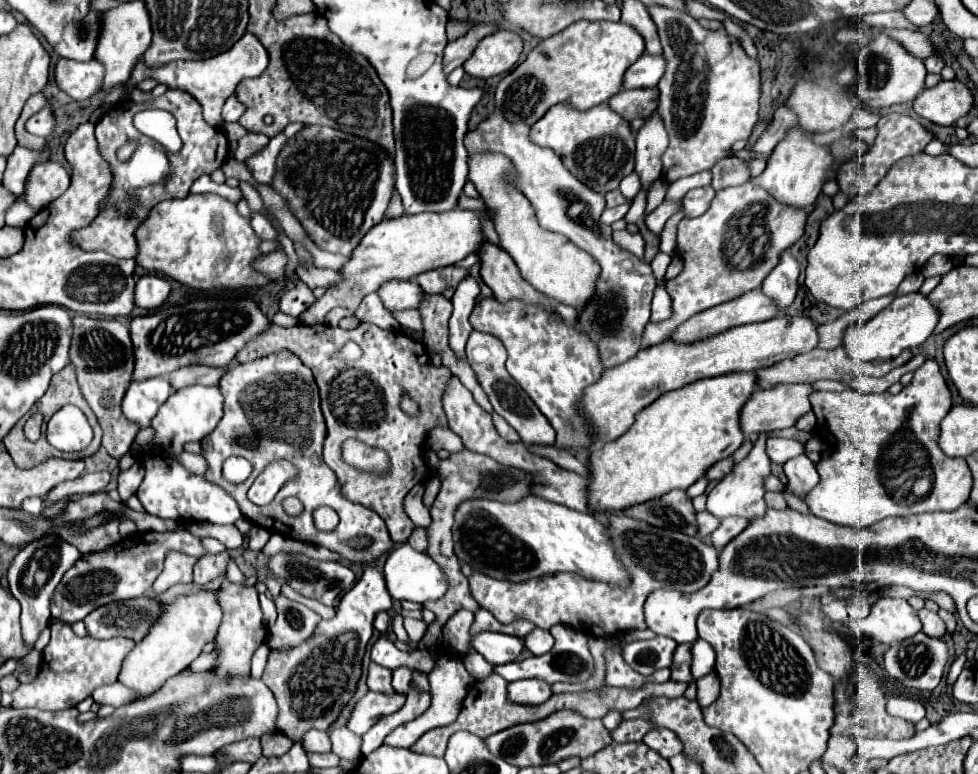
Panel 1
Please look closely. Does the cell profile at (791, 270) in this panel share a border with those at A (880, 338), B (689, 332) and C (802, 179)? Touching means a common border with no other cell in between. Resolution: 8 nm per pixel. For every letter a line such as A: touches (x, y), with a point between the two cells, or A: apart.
A: apart
B: touches (771, 299)
C: apart

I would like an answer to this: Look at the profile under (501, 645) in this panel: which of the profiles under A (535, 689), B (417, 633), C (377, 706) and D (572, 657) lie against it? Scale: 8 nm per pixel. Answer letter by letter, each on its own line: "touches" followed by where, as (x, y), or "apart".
A: apart
B: apart
C: apart
D: touches (505, 663)

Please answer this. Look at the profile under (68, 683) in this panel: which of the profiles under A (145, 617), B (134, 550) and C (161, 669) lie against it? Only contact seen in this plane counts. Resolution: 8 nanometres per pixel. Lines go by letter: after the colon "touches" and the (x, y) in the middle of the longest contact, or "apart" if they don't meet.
A: touches (112, 637)
B: touches (63, 621)
C: touches (124, 660)

